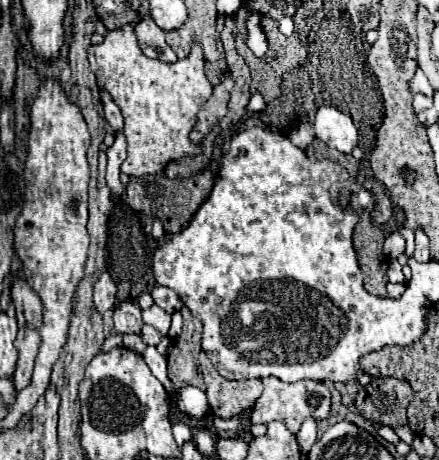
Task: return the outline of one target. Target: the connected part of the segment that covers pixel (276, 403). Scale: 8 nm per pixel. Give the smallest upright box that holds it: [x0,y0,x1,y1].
[250,378,330,434]

